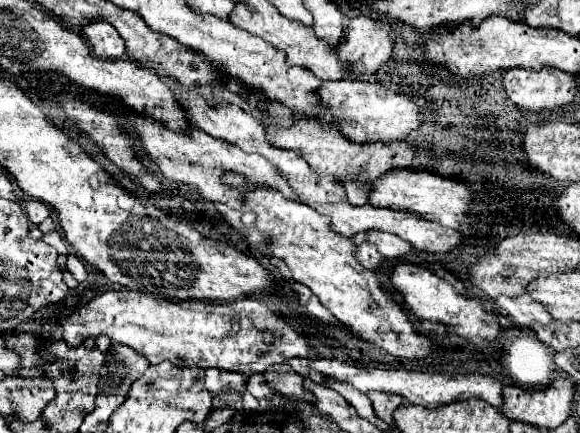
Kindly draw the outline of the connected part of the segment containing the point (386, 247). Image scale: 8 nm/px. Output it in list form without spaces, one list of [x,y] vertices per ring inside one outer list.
[[[367,231],[367,241],[373,243],[381,255],[385,257],[395,257],[395,259],[403,259],[405,255],[411,253],[411,245],[391,233],[383,233],[383,231]]]

